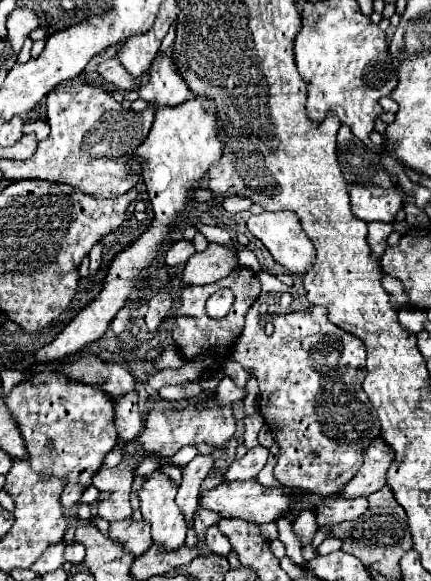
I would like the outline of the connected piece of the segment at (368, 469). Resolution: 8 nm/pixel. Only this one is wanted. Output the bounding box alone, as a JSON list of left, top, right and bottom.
[335,439,393,499]

